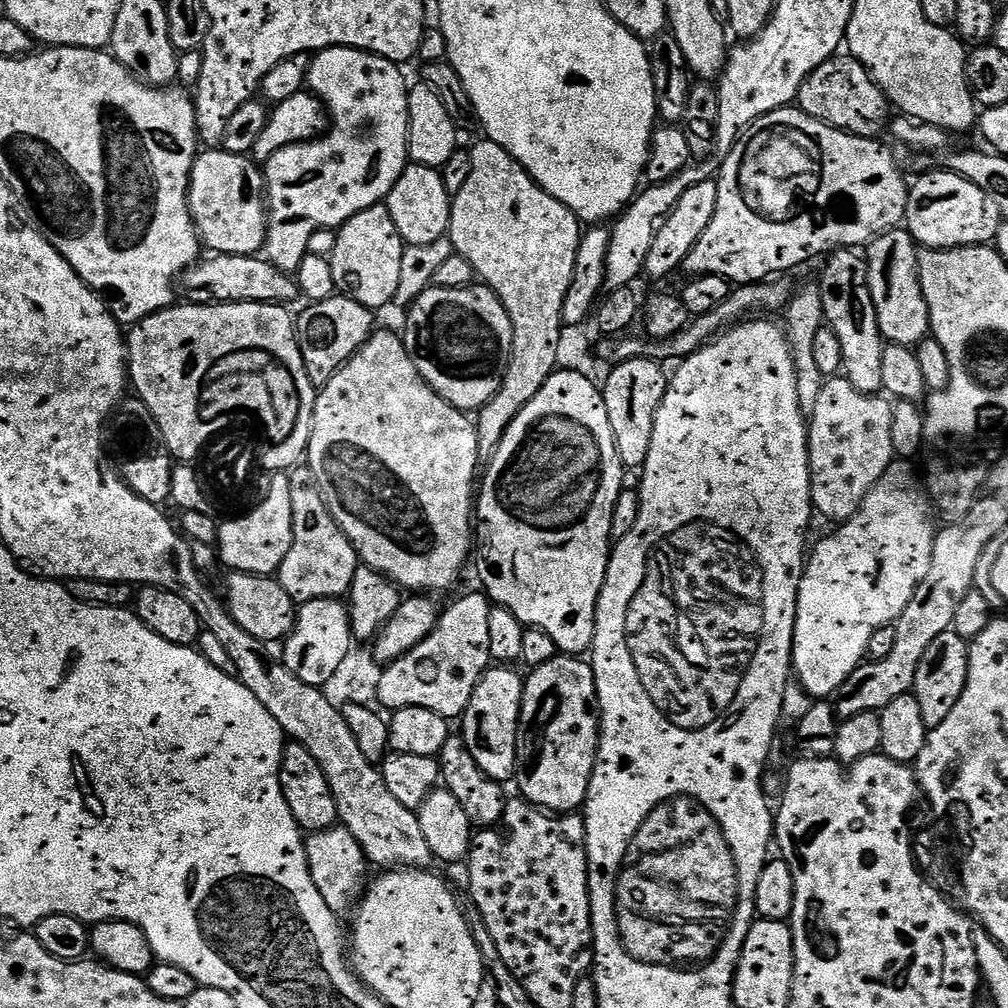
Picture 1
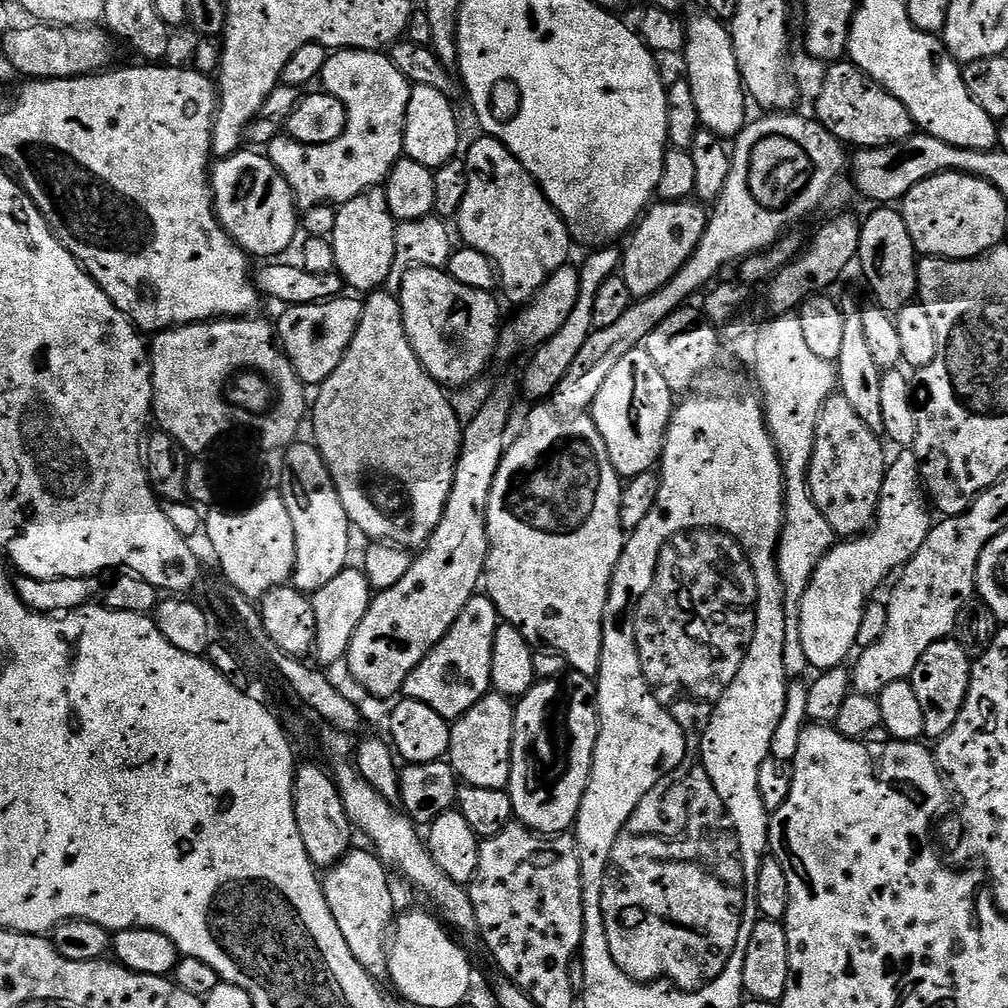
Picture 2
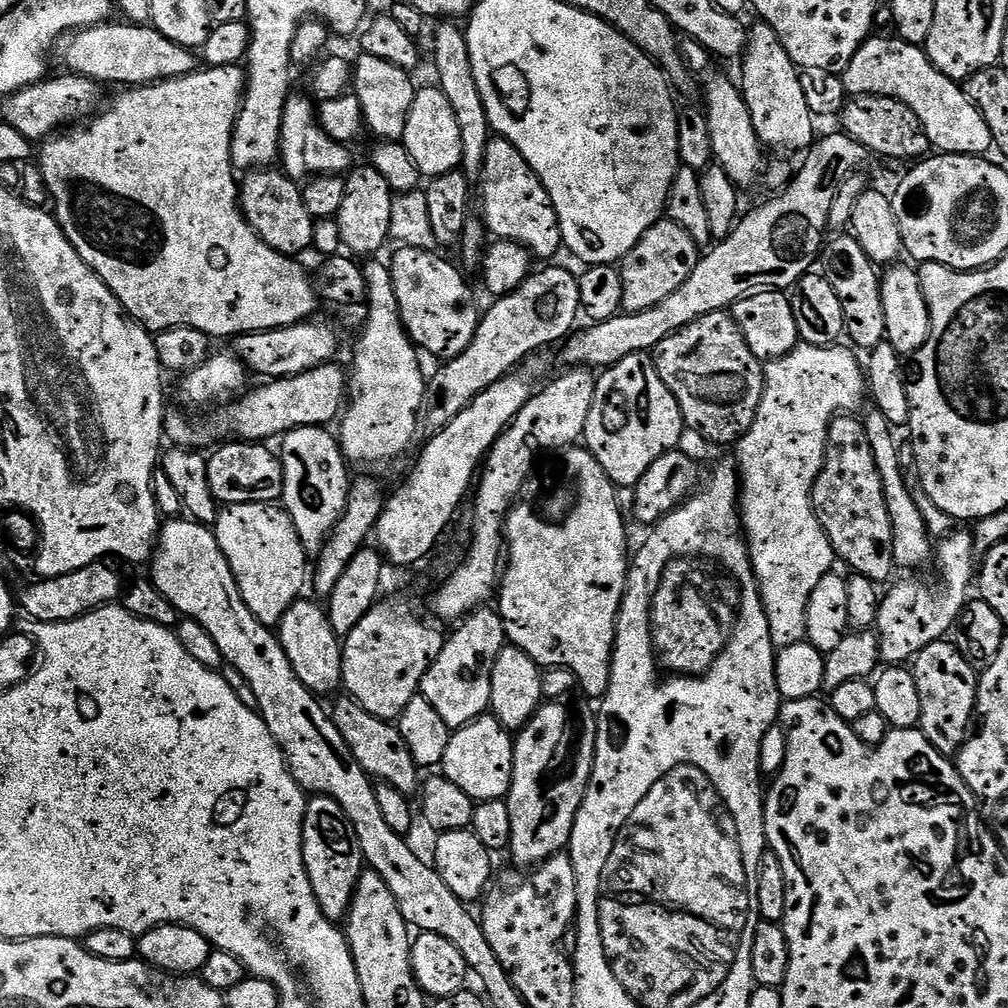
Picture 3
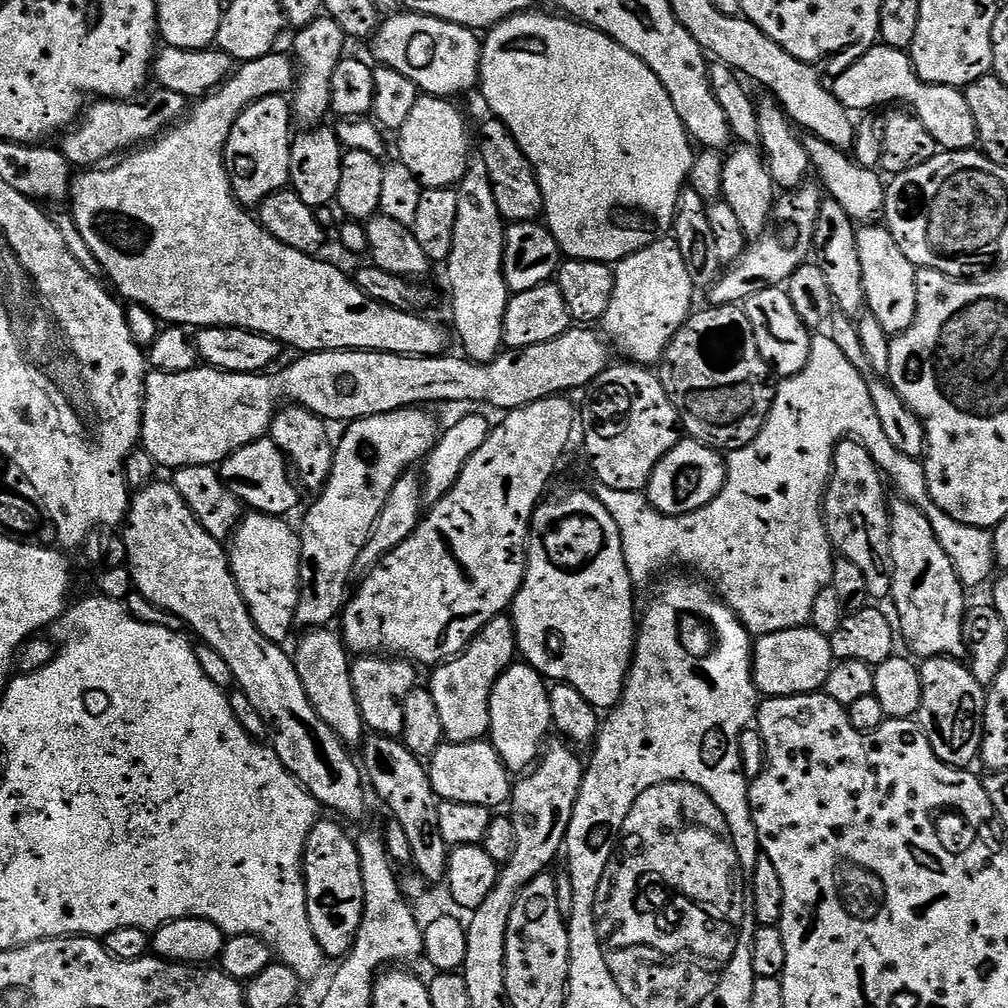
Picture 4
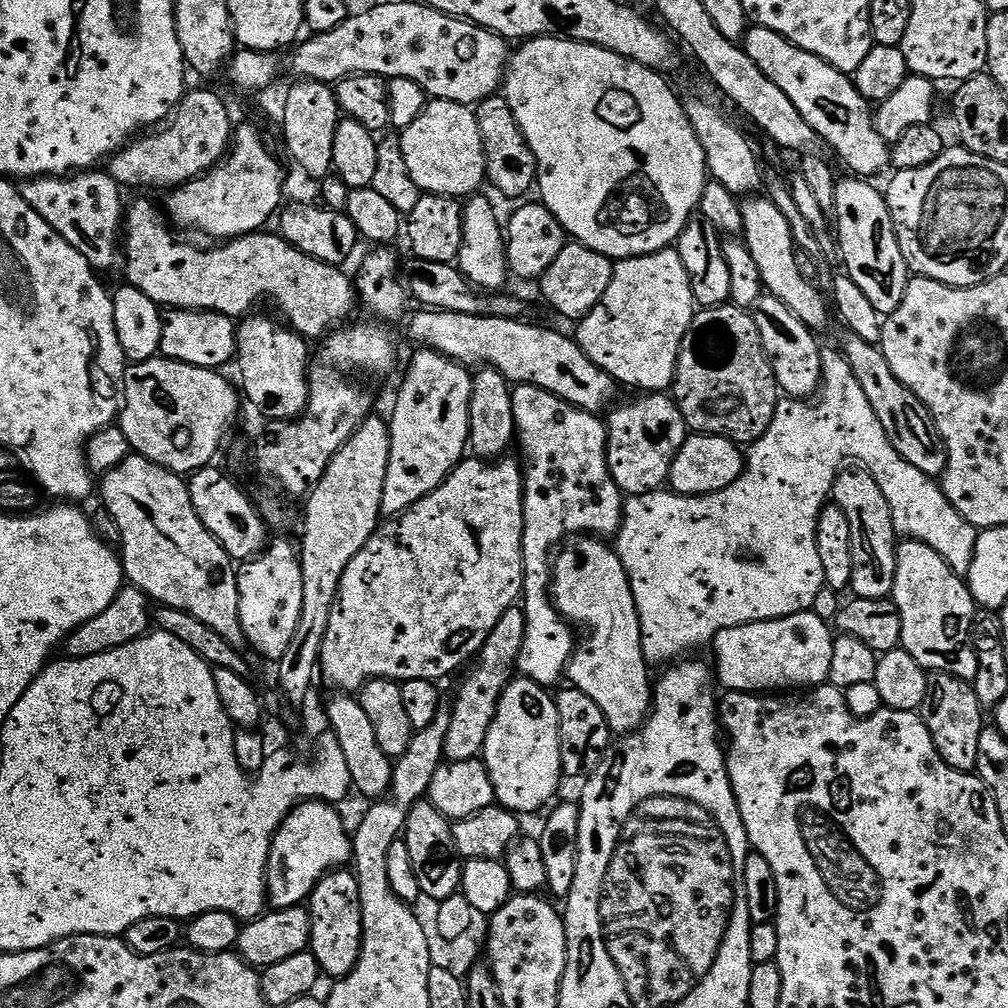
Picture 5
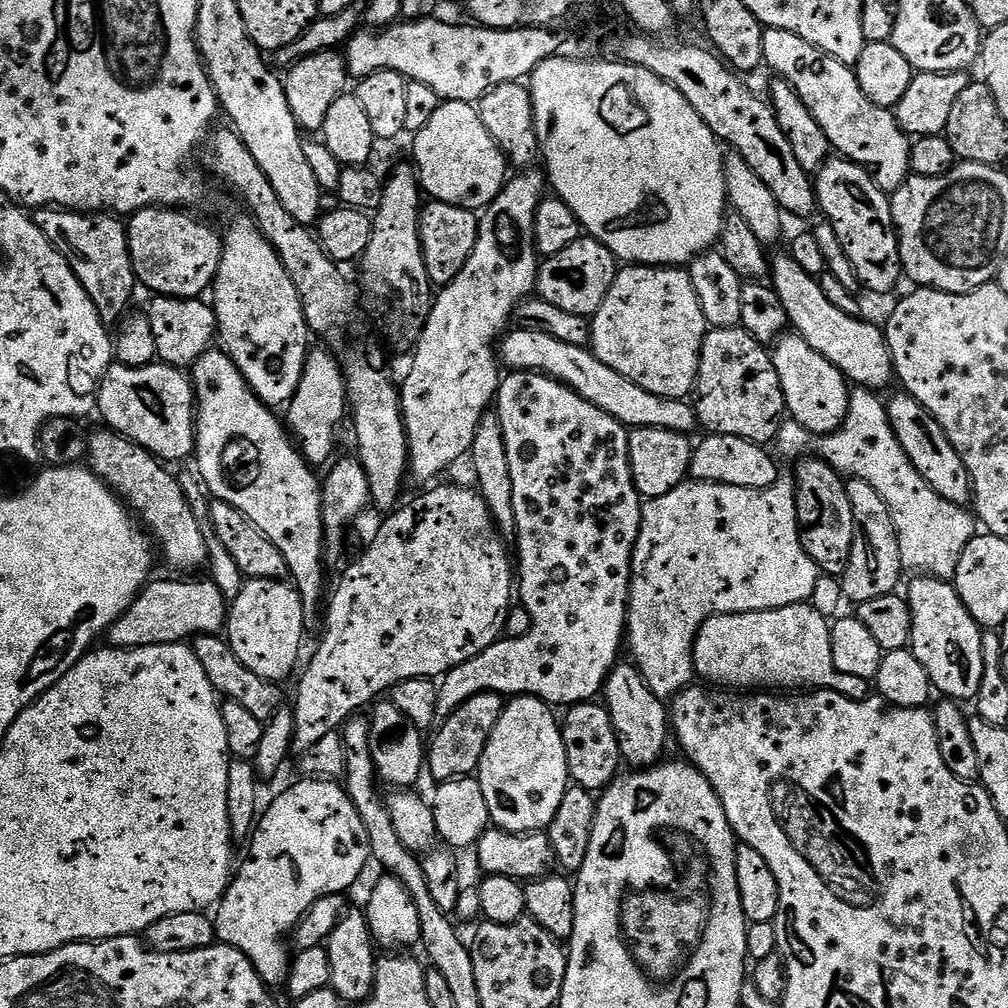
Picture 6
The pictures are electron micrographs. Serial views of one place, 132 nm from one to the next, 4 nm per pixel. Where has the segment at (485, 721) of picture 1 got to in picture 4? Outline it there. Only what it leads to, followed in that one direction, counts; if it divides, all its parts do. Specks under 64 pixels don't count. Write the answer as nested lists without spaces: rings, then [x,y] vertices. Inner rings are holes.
[[[487,739],[466,742],[465,744],[440,745],[440,749],[426,764],[434,794],[440,800],[450,802],[470,802],[470,806],[482,806],[500,810],[512,799],[513,777],[507,766],[500,760],[498,750]]]

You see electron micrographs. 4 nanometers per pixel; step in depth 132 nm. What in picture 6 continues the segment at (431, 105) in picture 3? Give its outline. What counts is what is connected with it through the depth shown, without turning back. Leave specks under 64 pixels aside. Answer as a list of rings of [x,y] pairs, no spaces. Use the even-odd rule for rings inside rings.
[[[457,100],[441,103],[426,126],[415,133],[412,152],[416,155],[414,167],[420,178],[421,189],[428,192],[433,201],[441,204],[457,204],[459,208],[483,210],[498,198],[510,176],[510,165],[502,150],[490,138],[490,130],[482,126],[479,111],[472,104],[463,104]]]

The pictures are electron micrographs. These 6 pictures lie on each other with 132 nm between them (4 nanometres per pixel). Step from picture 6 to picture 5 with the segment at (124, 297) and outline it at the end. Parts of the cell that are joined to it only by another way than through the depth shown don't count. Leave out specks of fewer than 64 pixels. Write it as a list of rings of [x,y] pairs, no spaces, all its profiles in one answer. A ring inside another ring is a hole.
[[[89,170],[67,176],[34,176],[19,185],[20,197],[97,273],[112,272],[122,264],[122,229],[126,203],[120,195],[120,183],[111,171]]]

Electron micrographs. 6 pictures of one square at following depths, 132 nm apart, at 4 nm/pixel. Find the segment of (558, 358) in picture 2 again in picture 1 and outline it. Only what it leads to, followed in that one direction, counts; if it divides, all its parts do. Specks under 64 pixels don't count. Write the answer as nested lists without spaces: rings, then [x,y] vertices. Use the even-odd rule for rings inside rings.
[[[704,158],[699,162],[689,164],[666,182],[648,184],[643,190],[637,191],[631,204],[615,217],[610,228],[610,246],[606,250],[606,268],[604,270],[605,293],[629,287],[633,283],[631,280],[644,272],[646,257],[650,254],[650,246],[654,244],[660,221],[672,213],[672,208],[678,202],[678,198],[682,198],[682,194],[686,194],[686,190],[690,186],[698,186],[698,182],[713,179],[717,172],[717,161],[712,161],[712,158]]]

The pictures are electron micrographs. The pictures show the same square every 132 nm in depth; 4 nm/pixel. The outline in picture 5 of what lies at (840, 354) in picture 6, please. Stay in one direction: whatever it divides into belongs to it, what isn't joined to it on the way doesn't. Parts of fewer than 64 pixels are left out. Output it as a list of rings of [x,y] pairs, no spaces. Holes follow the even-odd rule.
[[[748,198],[743,201],[742,204],[742,218],[744,219],[744,230],[742,233],[742,239],[745,244],[747,244],[748,249],[750,250],[750,254],[754,254],[754,262],[758,262],[758,274],[762,274],[762,282],[765,286],[767,295],[773,296],[774,298],[778,298],[782,301],[786,306],[790,306],[790,310],[792,311],[795,316],[798,318],[802,318],[802,322],[805,326],[813,330],[821,330],[820,328],[824,328],[828,324],[828,306],[830,310],[830,304],[827,300],[824,301],[824,296],[822,293],[819,292],[821,289],[817,287],[813,281],[807,280],[806,278],[802,278],[802,270],[798,270],[798,262],[796,261],[796,254],[797,254],[797,246],[796,240],[790,234],[790,222],[786,222],[786,214],[782,214],[782,210],[778,210],[778,206],[772,200],[767,198],[761,198],[761,200],[756,200],[760,198]]]

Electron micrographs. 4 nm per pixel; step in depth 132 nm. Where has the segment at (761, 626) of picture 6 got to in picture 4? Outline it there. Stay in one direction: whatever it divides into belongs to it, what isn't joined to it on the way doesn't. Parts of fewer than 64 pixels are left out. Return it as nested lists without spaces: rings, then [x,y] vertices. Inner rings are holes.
[[[811,626],[766,634],[755,641],[752,649],[752,677],[756,690],[768,698],[820,692],[833,663],[831,639]]]

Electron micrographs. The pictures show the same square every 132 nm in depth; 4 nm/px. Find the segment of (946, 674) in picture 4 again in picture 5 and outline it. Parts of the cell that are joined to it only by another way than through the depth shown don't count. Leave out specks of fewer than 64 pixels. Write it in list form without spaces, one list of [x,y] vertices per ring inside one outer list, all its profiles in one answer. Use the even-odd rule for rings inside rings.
[[[945,672],[931,673],[924,705],[918,710],[918,715],[924,720],[926,730],[930,730],[930,738],[934,738],[934,746],[942,759],[954,770],[975,773],[978,738],[986,726],[986,712],[980,707],[971,683]]]

